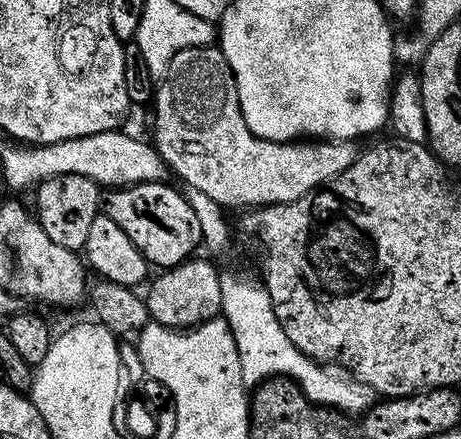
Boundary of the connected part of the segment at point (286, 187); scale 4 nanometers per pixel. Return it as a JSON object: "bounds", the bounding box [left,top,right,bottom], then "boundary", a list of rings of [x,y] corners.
{"bounds":[152,46,359,207],"boundary":[[[221,46],[184,49],[172,57],[166,76],[157,84],[152,100],[154,107],[154,137],[152,143],[162,155],[167,167],[190,187],[207,195],[222,207],[269,207],[272,203],[294,203],[304,193],[335,179],[357,158],[359,148],[350,141],[291,141],[273,143],[256,137],[244,121],[236,77],[224,57]]]}

